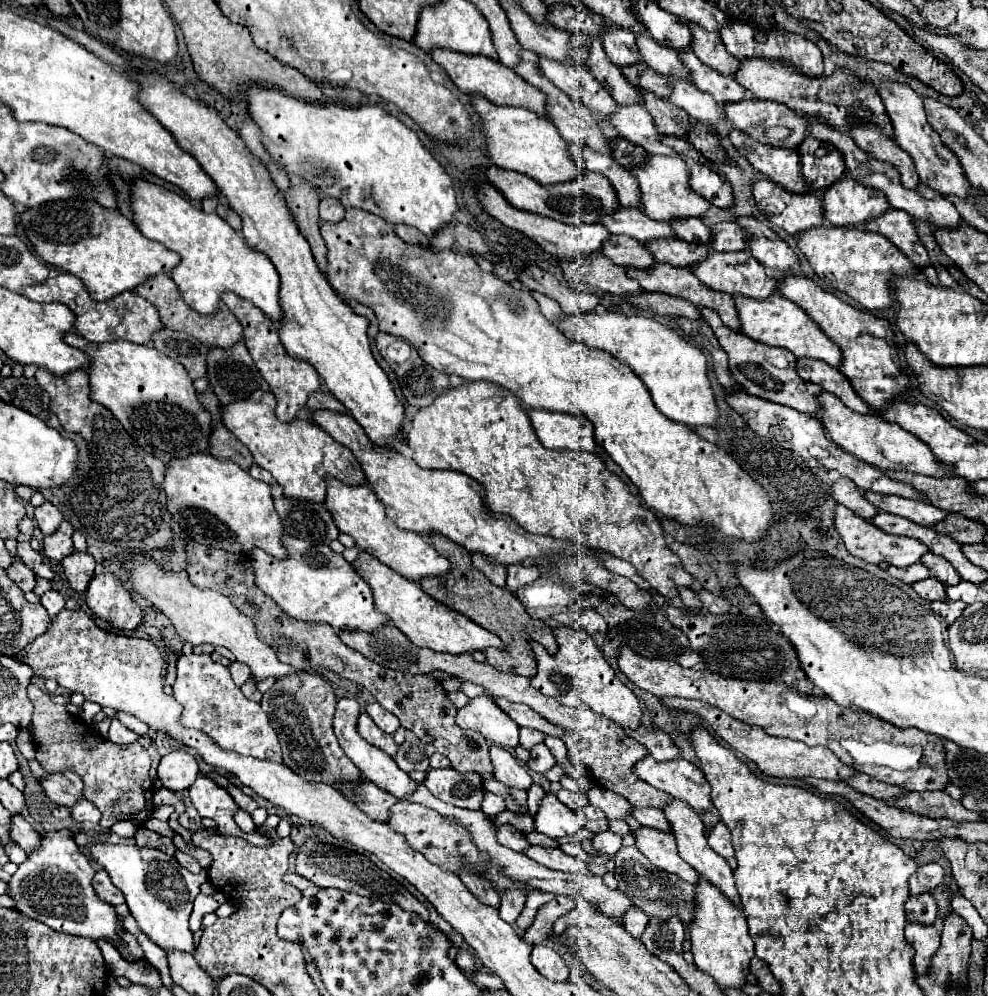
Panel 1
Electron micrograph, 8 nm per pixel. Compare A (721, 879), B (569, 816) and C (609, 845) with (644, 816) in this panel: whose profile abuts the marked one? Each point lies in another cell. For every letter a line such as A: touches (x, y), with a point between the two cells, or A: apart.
A: touches (666, 818)
B: apart
C: apart

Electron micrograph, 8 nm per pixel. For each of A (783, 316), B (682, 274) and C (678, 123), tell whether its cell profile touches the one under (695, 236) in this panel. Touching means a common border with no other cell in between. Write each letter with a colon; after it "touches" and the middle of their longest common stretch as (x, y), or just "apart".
A: apart
B: apart
C: apart

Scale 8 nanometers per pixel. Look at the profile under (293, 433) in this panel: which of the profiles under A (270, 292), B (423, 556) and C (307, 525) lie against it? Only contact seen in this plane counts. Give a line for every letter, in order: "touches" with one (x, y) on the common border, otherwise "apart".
A: apart
B: touches (338, 480)
C: touches (304, 499)

